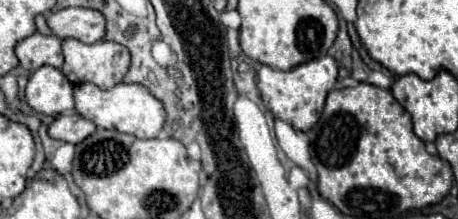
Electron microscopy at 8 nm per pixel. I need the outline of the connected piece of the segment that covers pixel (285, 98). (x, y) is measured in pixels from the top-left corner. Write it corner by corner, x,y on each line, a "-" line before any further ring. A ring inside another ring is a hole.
326,55
320,59
312,59
308,63
302,63
292,71
278,71
268,65
260,65
256,83
262,93
262,101
266,109
270,109
276,119
284,119
298,131
310,131
324,111
326,95
328,91
334,89
336,77
338,77
338,63

